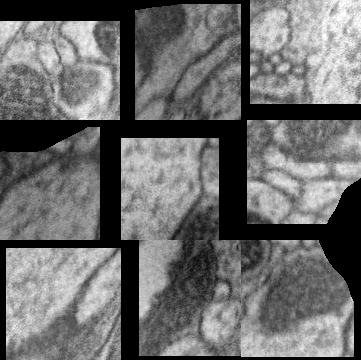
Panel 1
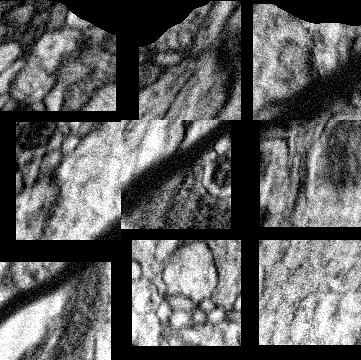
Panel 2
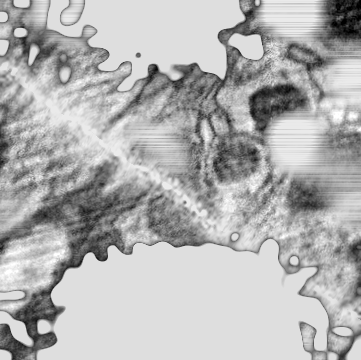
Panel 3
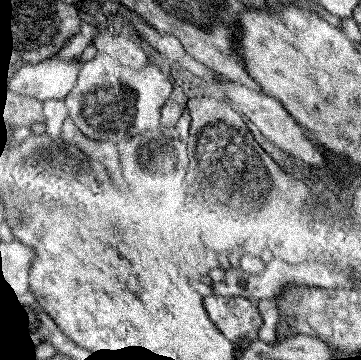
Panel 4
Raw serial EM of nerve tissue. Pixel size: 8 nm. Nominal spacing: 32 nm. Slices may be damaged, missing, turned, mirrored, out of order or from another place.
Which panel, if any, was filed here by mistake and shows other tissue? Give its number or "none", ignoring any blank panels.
none

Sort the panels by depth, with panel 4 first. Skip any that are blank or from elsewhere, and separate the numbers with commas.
4, 3, 1, 2

